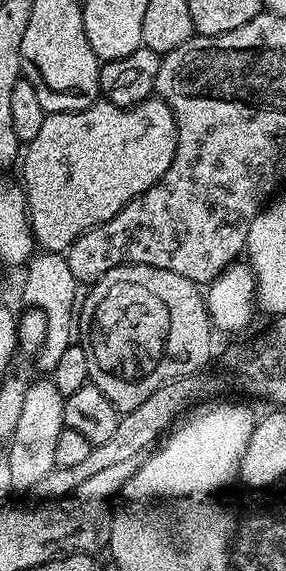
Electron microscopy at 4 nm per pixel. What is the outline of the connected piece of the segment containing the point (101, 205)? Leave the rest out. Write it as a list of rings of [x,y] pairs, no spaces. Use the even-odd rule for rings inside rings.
[[[158,96],[147,98],[144,102],[140,102],[138,105],[131,106],[130,108],[118,108],[114,104],[98,100],[94,105],[85,110],[62,112],[61,114],[45,113],[42,120],[42,129],[38,131],[38,136],[34,136],[34,140],[26,143],[26,149],[22,154],[22,163],[24,162],[22,185],[24,187],[24,195],[28,198],[28,218],[32,221],[32,237],[35,245],[44,252],[68,251],[74,244],[74,240],[78,240],[78,236],[82,236],[86,231],[92,230],[98,224],[110,220],[123,206],[130,204],[130,200],[134,200],[139,194],[149,190],[163,176],[166,168],[170,168],[170,164],[174,160],[175,151],[176,121],[172,115],[171,108]]]

